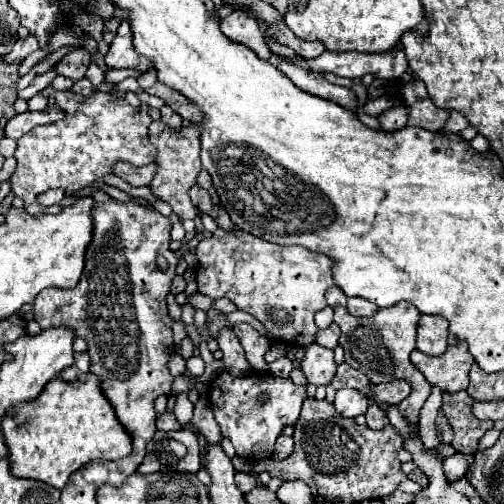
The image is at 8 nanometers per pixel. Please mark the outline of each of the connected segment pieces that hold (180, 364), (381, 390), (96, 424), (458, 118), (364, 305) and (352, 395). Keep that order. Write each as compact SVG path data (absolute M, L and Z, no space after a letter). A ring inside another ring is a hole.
M174 353L168 362L168 368L173 377L182 376L186 370L186 360L178 353Z
M393 380L393 382L383 382L383 384L375 384L373 392L377 394L379 400L387 402L387 404L399 404L405 396L409 396L411 386L405 384L405 380Z
M89 372L73 382L53 378L45 386L37 400L15 404L3 416L1 430L13 476L41 480L61 490L69 476L91 460L119 460L131 452L131 438L103 396L97 376Z
M451 112L451 116L449 116L449 120L447 120L447 124L445 124L445 130L441 130L443 134L451 134L451 132L461 132L461 130L465 130L469 126L469 122L467 122L467 118L463 116L463 114L459 114L459 112Z
M349 298L347 306L349 306L349 312L353 316L373 316L379 310L377 304L373 304L373 302L365 300L365 298Z
M343 388L335 396L335 408L345 418L355 418L355 416L363 414L367 410L367 406L369 406L367 396L357 390L351 390L351 388Z

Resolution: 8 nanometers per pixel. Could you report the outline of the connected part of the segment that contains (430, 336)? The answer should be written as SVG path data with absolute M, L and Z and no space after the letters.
M423 314L417 328L417 350L429 356L439 356L447 348L447 320L443 316Z

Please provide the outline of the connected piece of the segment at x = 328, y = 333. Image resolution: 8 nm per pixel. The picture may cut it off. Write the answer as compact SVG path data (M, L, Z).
M333 322L329 328L319 330L319 334L317 334L317 344L321 344L321 346L325 346L325 348L333 350L333 348L337 346L339 334L341 334L341 332L339 332L339 326Z

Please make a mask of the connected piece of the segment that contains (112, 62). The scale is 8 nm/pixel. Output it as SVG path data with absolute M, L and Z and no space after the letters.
M127 20L121 22L117 36L109 46L109 52L105 54L105 64L109 68L133 68L139 72L145 72L149 68L149 60L135 54L133 50L133 40L131 40L131 30Z

